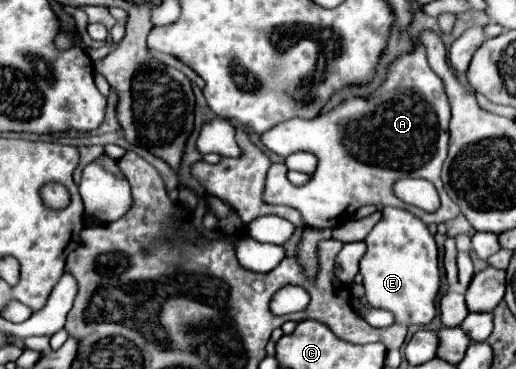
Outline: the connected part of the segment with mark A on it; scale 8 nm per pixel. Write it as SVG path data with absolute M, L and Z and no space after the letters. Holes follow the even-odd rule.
M418 43L416 49L412 49L412 53L404 53L404 57L396 57L396 61L392 61L388 65L386 79L374 91L374 95L346 99L340 105L336 105L332 111L320 113L312 119L296 117L296 119L284 121L260 137L262 143L280 157L292 155L296 151L308 151L318 157L318 169L304 187L292 187L292 193L264 193L266 203L288 205L288 207L298 209L304 225L314 227L314 229L326 229L326 227L334 229L334 227L342 225L344 221L350 221L354 217L354 213L364 205L400 207L400 209L406 209L406 211L414 213L416 217L420 217L426 225L430 225L430 223L438 225L448 219L454 219L460 213L460 209L450 201L450 197L446 195L442 181L440 181L440 167L448 153L448 131L446 131L448 121L450 121L450 105L448 105L448 97L444 93L444 81L440 81L440 77L430 69L426 53L424 53L424 45ZM402 177L428 179L438 189L438 195L442 201L440 209L434 213L426 213L426 211L420 211L420 209L400 201L394 195L392 187Z

